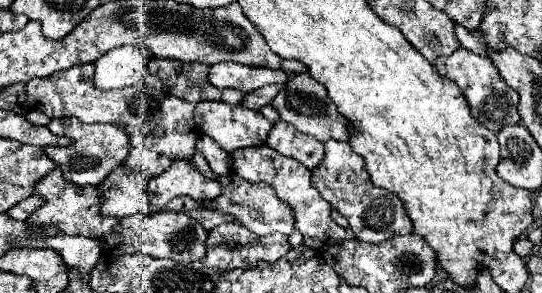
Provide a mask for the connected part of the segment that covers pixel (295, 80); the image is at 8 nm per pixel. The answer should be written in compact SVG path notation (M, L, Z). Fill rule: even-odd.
M293 74L287 78L285 86L279 90L279 94L273 98L271 104L281 118L287 124L293 124L299 132L311 134L315 136L319 142L327 142L327 140L347 140L347 120L337 112L337 106L329 100L327 90L313 80L309 74Z

